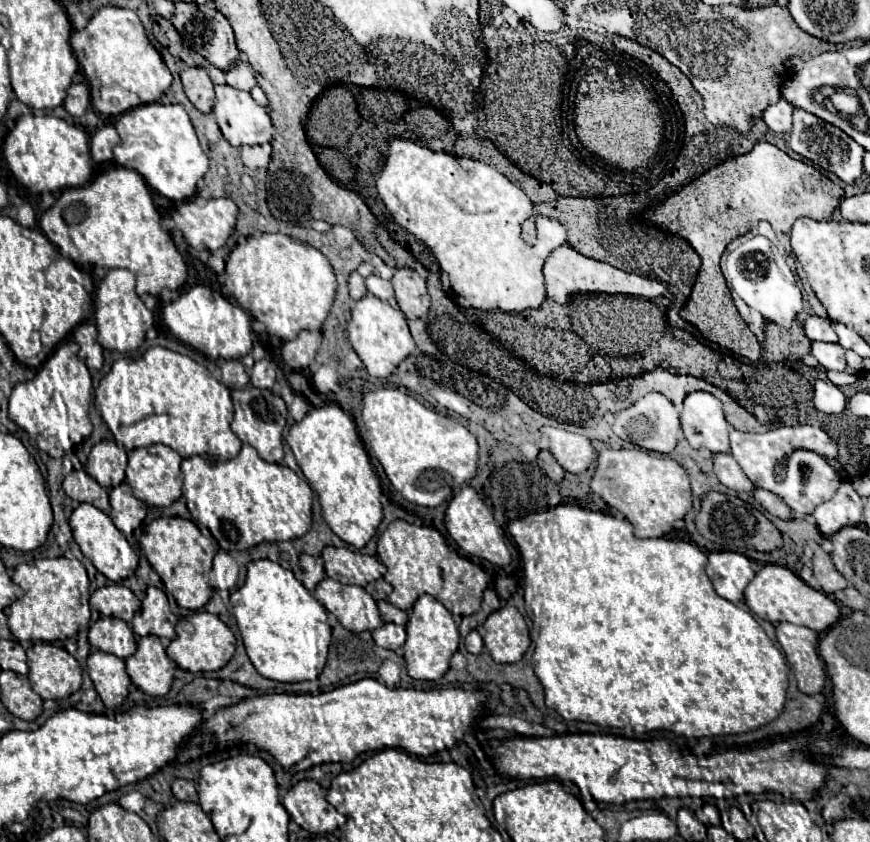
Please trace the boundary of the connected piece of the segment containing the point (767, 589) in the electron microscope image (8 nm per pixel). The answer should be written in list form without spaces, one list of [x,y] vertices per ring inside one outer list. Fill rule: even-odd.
[[[763,565],[757,571],[755,579],[745,587],[745,603],[759,619],[765,619],[769,623],[789,621],[793,625],[809,627],[817,633],[827,631],[839,619],[839,605],[829,595],[811,589],[795,573],[779,565]]]

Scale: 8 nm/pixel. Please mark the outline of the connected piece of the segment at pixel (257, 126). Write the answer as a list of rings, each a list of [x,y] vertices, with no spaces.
[[[215,85],[215,105],[213,105],[213,115],[219,123],[219,129],[223,137],[233,145],[257,145],[257,143],[267,143],[273,139],[273,125],[269,117],[269,109],[259,105],[247,91],[233,89],[229,85]]]

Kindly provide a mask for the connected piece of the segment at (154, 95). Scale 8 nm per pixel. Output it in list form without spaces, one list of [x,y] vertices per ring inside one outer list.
[[[105,5],[89,25],[71,35],[71,47],[91,89],[93,109],[105,115],[121,115],[137,105],[155,103],[171,85],[171,73],[157,49],[147,39],[141,19],[131,9]]]

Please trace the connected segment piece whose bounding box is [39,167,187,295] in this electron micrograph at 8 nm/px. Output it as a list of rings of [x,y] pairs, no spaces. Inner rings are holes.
[[[115,167],[85,187],[65,189],[51,209],[39,221],[41,231],[51,239],[61,255],[69,257],[77,265],[97,265],[103,269],[123,267],[135,273],[137,293],[139,295],[159,295],[163,289],[179,289],[187,279],[187,267],[181,253],[175,249],[173,239],[167,231],[161,229],[159,213],[153,205],[149,189],[143,177],[127,167]]]

